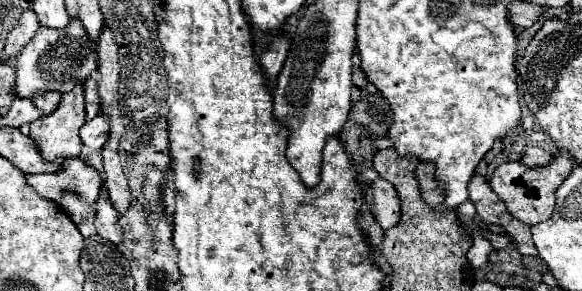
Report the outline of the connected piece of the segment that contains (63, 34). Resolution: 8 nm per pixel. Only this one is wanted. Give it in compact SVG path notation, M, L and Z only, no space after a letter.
M70 21L70 25L62 31L40 27L34 39L20 51L16 57L16 97L30 99L36 93L44 91L58 91L58 93L70 93L76 83L84 81L86 77L96 71L98 55L94 51L94 43L90 37L86 37L86 31L82 29L80 21Z

